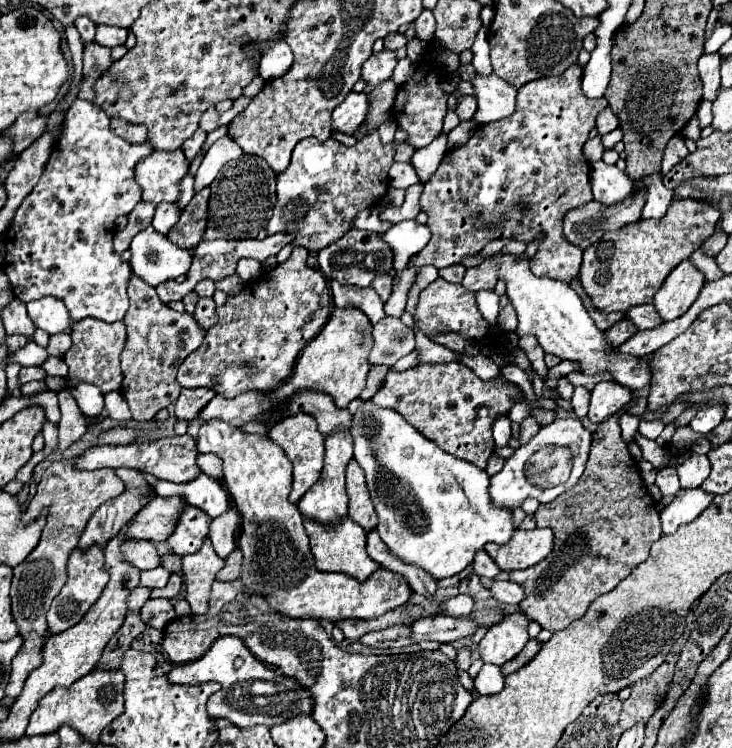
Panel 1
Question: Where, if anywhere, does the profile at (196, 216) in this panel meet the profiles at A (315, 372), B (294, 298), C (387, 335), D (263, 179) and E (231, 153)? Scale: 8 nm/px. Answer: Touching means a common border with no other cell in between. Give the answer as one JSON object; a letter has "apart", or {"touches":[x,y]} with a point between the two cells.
{"A":"apart","B":"apart","C":"apart","D":{"touches":[207,212]},"E":{"touches":[201,189]}}

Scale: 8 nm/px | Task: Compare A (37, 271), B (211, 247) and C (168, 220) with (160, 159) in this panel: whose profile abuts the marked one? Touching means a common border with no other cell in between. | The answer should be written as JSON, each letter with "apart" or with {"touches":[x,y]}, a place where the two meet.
{"A":{"touches":[135,174]},"B":"apart","C":{"touches":[166,201]}}

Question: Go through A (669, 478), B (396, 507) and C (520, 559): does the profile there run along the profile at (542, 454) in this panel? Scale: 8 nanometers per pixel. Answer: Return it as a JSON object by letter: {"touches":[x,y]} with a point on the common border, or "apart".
{"A":"apart","B":{"touches":[492,500]},"C":"apart"}

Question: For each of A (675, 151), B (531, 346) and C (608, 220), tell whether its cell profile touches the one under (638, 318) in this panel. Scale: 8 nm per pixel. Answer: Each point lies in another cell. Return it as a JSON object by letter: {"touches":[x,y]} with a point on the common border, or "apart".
{"A":"apart","B":"apart","C":"apart"}

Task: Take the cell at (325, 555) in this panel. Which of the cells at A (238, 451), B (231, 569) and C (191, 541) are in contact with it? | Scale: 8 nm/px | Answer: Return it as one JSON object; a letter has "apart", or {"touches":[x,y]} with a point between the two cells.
{"A":{"touches":[330,571]},"B":"apart","C":"apart"}

